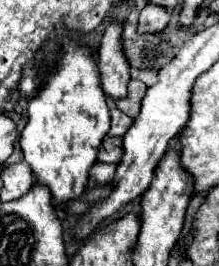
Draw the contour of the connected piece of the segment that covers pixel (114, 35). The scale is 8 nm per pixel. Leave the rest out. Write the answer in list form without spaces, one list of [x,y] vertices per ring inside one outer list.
[[[113,19],[105,29],[105,35],[99,47],[101,85],[105,95],[111,97],[113,101],[127,95],[127,83],[129,83],[129,63],[127,59],[123,59],[121,29],[123,25],[117,19]]]

